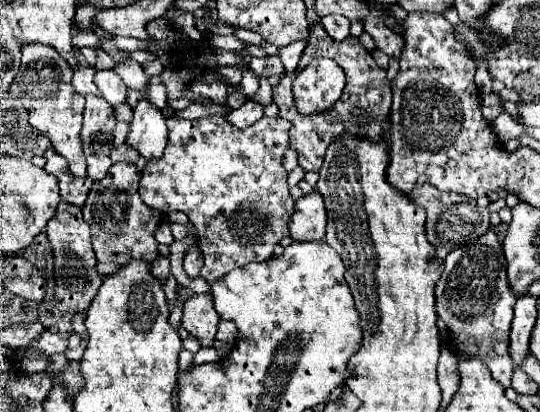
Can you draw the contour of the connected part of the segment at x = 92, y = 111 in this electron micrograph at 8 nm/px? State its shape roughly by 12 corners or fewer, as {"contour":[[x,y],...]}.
{"contour":[[85,96],[83,150],[87,178],[111,168],[113,108]]}

